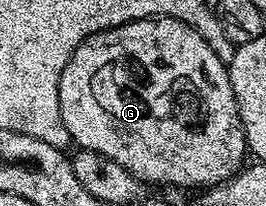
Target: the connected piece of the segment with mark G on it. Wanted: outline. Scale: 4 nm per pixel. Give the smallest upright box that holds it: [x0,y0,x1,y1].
[58,16,249,190]

